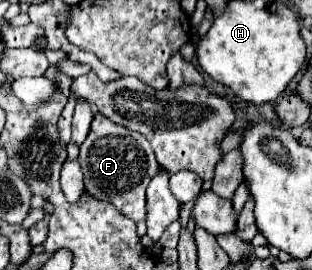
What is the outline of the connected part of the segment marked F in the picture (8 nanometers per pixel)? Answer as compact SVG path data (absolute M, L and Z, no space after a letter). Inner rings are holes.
M97 113L91 123L91 131L81 145L79 163L85 175L87 193L103 201L111 201L125 217L133 221L145 219L145 189L151 177L159 171L159 163L155 161L153 149L143 135L129 131L127 127L115 125L111 119Z

